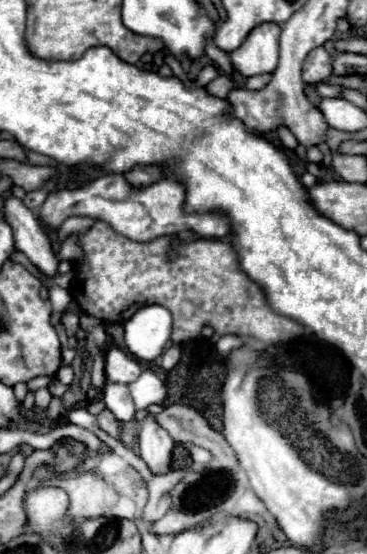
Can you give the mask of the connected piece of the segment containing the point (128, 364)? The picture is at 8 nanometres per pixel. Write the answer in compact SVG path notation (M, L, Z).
M111 347L105 353L105 375L109 381L129 385L141 375L141 365L119 347Z

